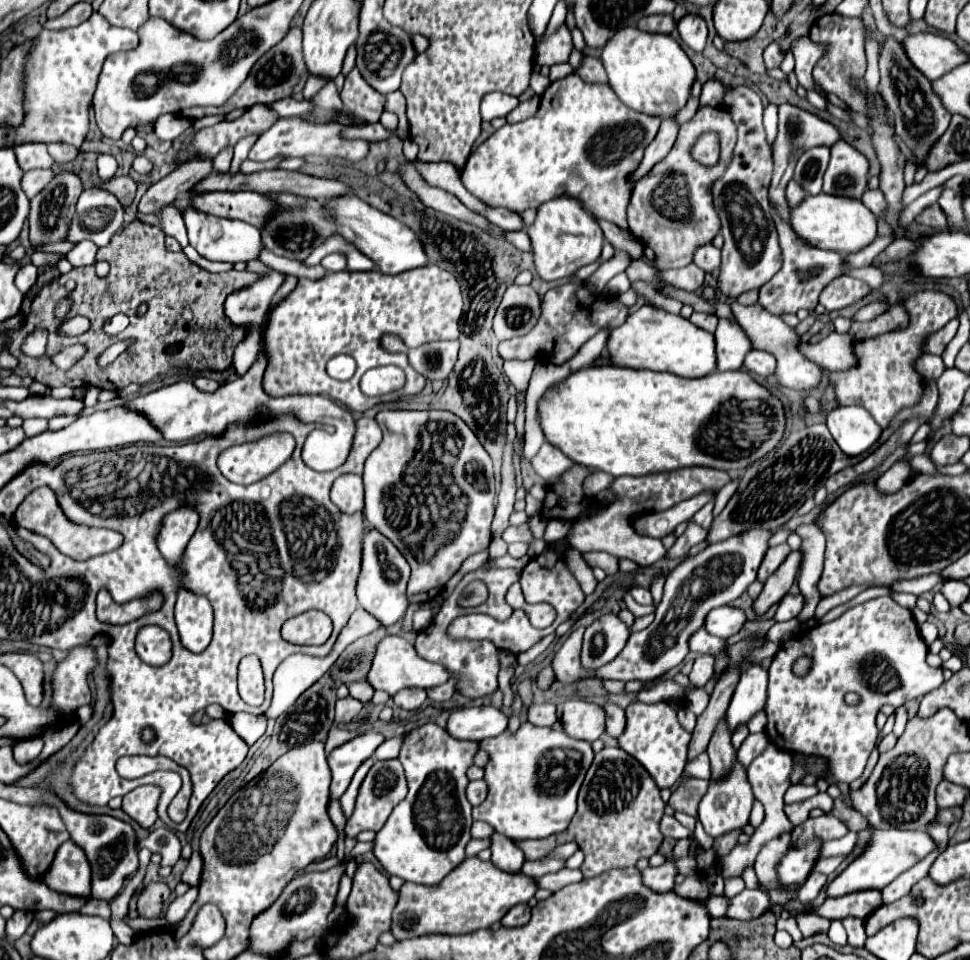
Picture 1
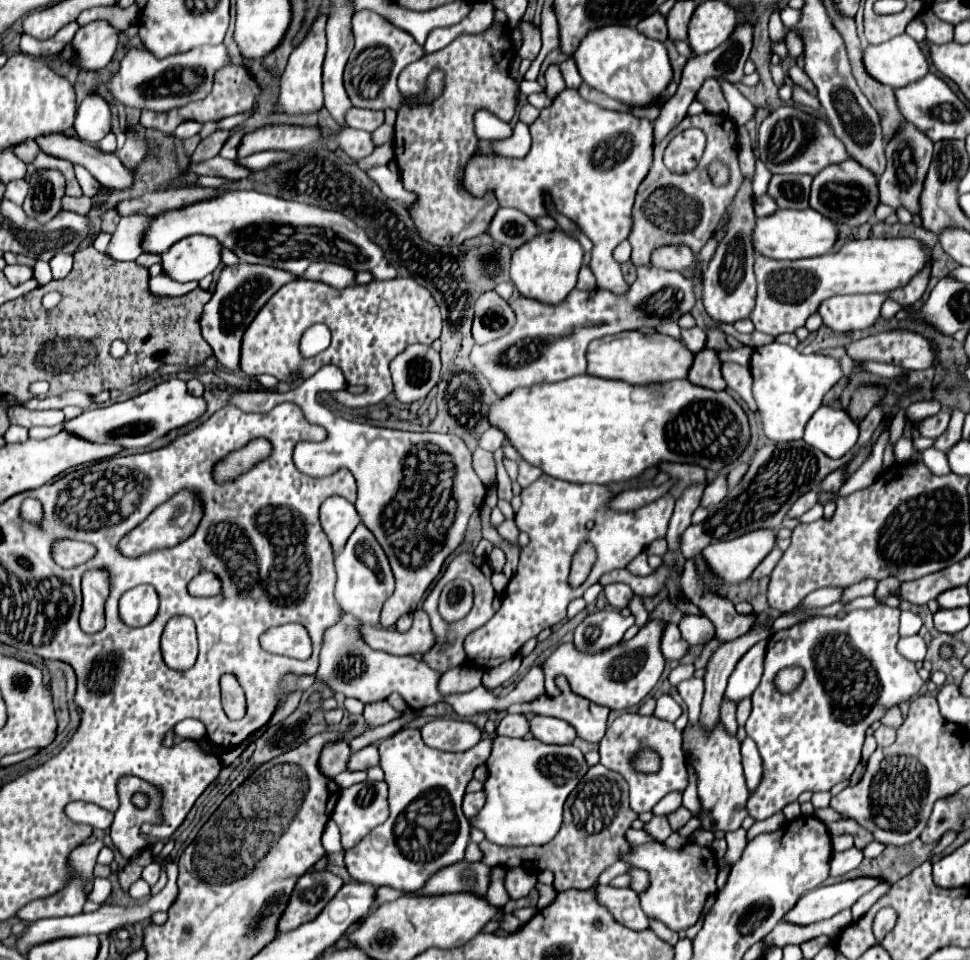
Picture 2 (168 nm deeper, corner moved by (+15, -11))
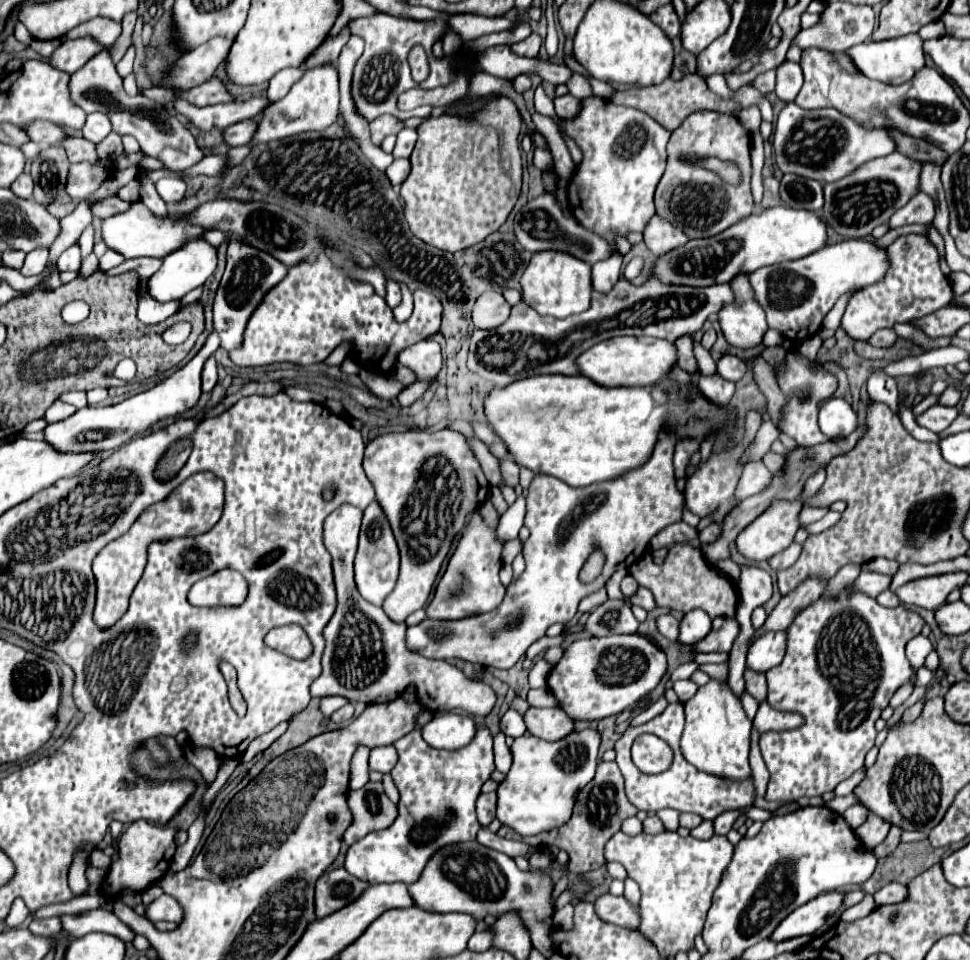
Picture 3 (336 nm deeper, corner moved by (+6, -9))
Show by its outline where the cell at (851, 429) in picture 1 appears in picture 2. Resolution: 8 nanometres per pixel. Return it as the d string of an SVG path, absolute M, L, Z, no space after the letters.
M820 406L808 420L802 440L830 458L842 458L858 440L858 424L842 408Z

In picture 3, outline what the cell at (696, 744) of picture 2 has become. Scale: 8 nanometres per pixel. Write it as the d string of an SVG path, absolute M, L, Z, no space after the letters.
M709 680L685 704L685 730L681 736L681 752L701 772L743 782L751 778L749 768L749 742L751 720L745 716L741 700L729 692L727 684Z

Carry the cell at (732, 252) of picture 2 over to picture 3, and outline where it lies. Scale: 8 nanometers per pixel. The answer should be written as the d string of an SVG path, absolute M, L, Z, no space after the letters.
M741 272L729 282L735 300L723 304L719 310L719 324L729 344L739 348L751 348L761 342L767 330L765 312L755 300L753 288L749 284L749 274Z

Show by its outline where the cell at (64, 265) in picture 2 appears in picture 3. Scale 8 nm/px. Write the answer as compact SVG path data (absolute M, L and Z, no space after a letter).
M69 246L57 260L57 268L59 270L79 270L81 268L81 250L79 246Z

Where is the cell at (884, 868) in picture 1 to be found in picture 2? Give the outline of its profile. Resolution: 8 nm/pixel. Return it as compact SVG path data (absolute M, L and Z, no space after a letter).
M856 878L832 886L820 886L810 890L798 904L784 916L784 922L806 926L812 922L820 922L832 918L834 914L852 908L852 904L876 886L876 878Z

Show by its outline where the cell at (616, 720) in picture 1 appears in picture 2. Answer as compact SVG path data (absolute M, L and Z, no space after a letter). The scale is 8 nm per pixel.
M558 676L556 684L561 690L560 696L538 696L532 702L524 704L512 704L508 712L518 712L518 714L540 714L540 716L554 716L564 722L568 722L580 738L586 742L600 742L604 732L606 732L606 718L608 718L608 708L596 706L576 694L572 694L567 679Z

